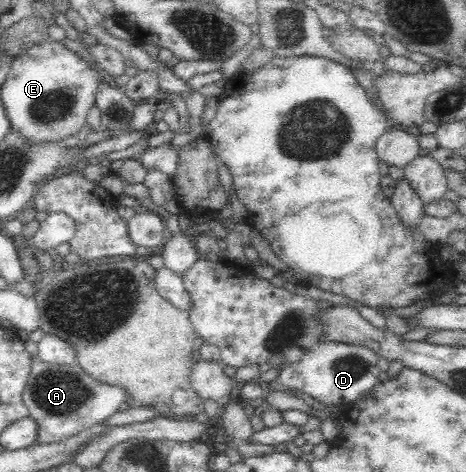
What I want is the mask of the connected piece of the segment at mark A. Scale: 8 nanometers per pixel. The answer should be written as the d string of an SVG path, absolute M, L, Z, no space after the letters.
M33 357L33 370L23 392L23 401L39 425L39 443L68 437L96 422L109 419L119 412L121 403L127 400L129 389L125 385L103 381L78 362L49 364L37 357Z

